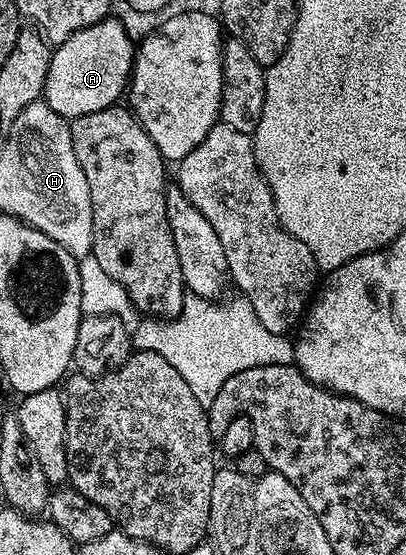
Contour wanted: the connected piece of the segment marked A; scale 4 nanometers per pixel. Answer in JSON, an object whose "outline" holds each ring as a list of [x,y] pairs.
{"outline":[[[112,19],[99,20],[94,26],[70,34],[66,42],[55,45],[42,99],[69,122],[82,114],[111,108],[119,96],[121,99],[125,95],[132,74],[134,40],[132,44],[122,21]]]}

